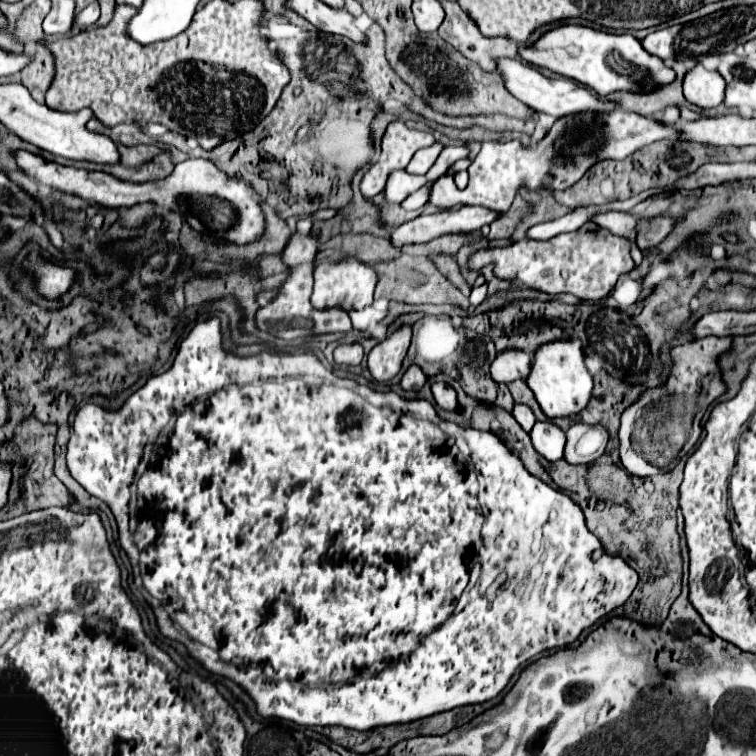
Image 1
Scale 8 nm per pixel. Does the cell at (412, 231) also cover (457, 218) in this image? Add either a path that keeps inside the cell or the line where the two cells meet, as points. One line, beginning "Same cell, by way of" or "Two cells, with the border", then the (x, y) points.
Same cell, by way of (421, 231)

